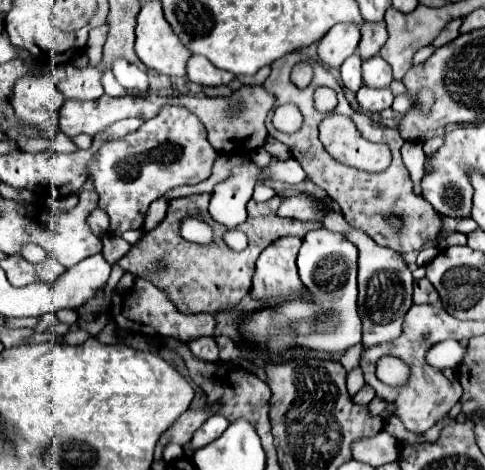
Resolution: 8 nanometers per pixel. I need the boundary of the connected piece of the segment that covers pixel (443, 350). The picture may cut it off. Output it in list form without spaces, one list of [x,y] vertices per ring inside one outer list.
[[[458,341],[436,343],[436,347],[428,349],[428,365],[436,369],[456,369],[464,357],[464,347]]]

